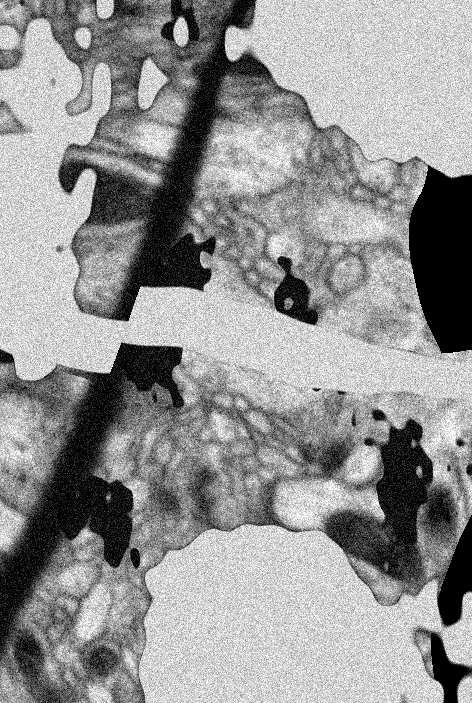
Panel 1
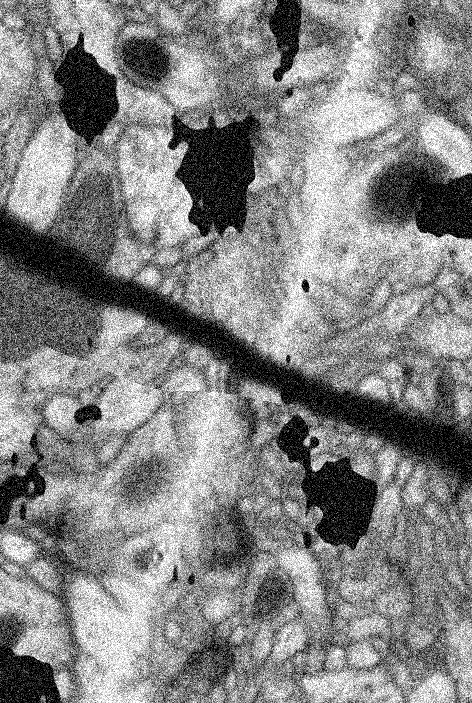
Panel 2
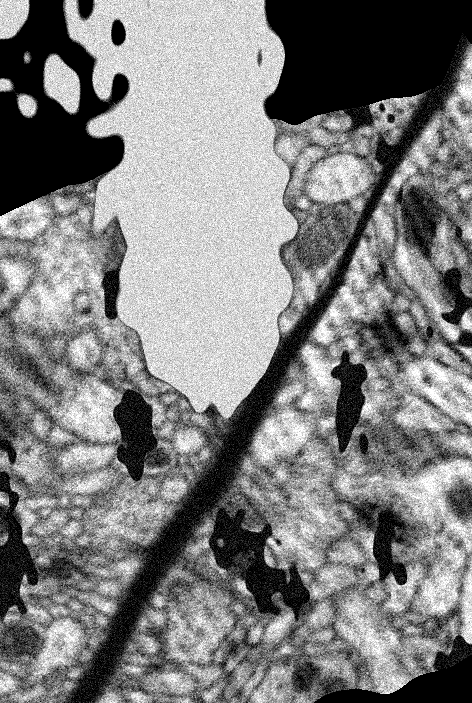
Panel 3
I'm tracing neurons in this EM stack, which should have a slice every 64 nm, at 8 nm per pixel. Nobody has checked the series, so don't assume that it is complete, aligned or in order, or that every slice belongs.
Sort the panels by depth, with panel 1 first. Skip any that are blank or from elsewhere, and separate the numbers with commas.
1, 3, 2

